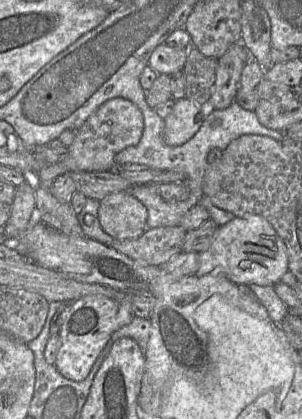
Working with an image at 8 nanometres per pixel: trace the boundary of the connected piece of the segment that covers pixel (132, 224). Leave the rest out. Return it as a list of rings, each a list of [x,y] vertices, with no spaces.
[[[128,191],[109,194],[100,201],[100,226],[113,239],[138,238],[147,229],[147,218],[146,207]]]

